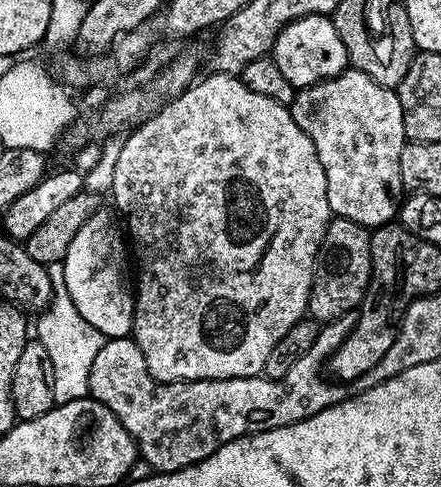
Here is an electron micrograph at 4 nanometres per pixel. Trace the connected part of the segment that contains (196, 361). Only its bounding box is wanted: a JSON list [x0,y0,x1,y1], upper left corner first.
[110,72,334,381]

